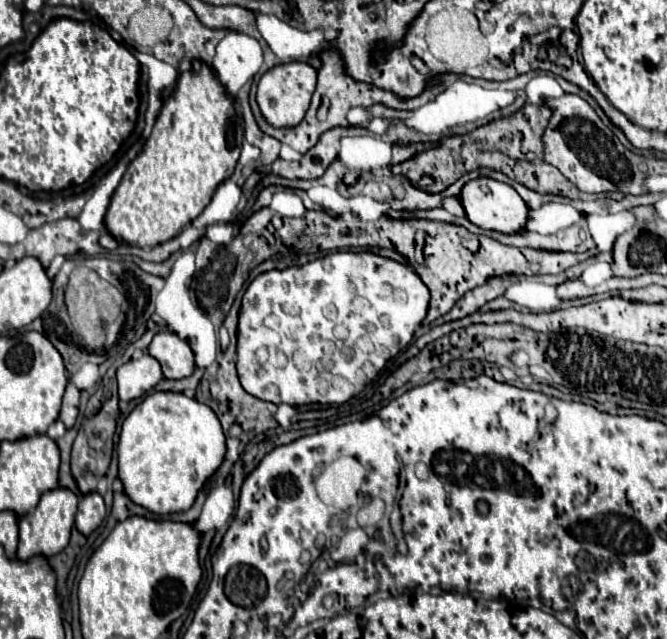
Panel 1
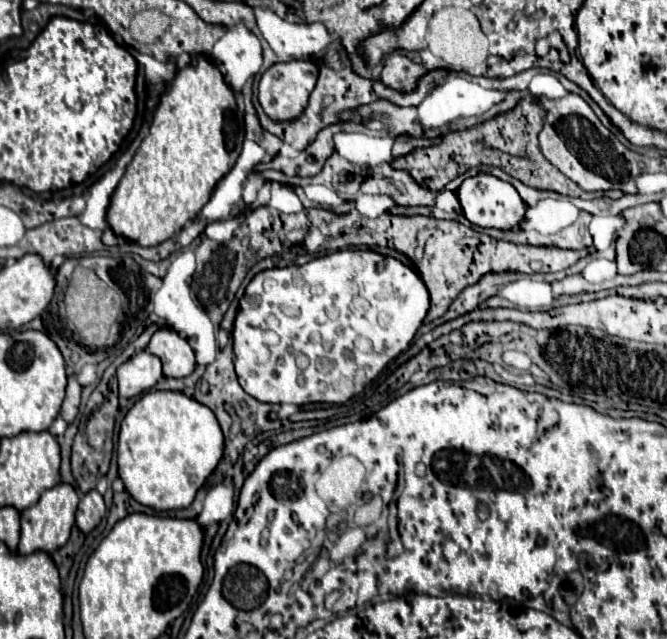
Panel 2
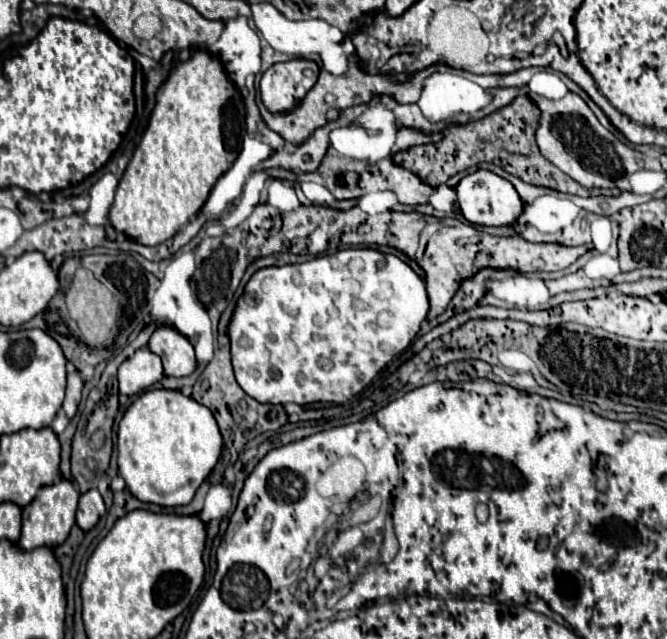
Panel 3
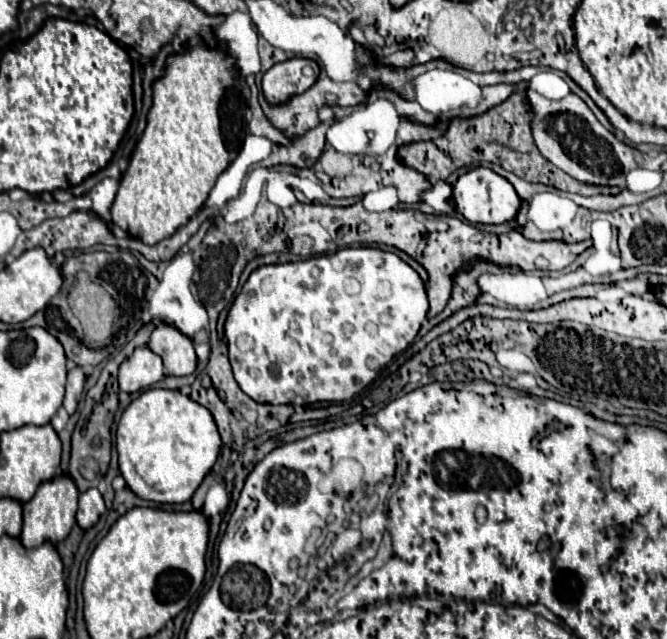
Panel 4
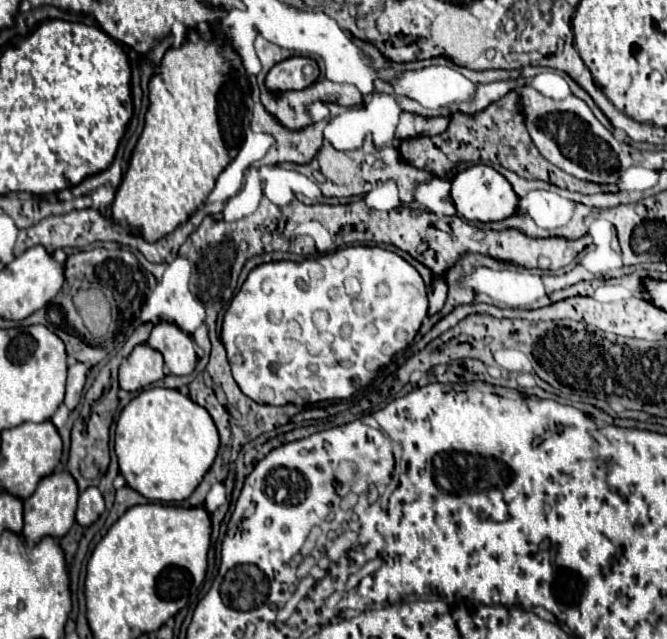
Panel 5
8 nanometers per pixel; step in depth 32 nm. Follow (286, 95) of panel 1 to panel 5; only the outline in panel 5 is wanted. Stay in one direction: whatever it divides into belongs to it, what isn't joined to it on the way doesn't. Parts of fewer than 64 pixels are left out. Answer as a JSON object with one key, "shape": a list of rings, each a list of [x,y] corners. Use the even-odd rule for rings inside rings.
{"shape":[[[292,56],[278,62],[266,76],[266,88],[272,92],[278,90],[300,90],[316,82],[318,64],[312,58]]]}

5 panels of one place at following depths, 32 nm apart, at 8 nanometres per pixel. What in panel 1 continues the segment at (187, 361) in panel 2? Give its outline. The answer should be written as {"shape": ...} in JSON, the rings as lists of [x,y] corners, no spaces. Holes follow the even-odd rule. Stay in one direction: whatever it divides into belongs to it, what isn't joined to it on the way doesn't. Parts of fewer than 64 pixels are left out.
{"shape":[[[158,332],[152,338],[148,352],[162,364],[162,372],[166,378],[186,378],[196,368],[192,348],[174,332]]]}

